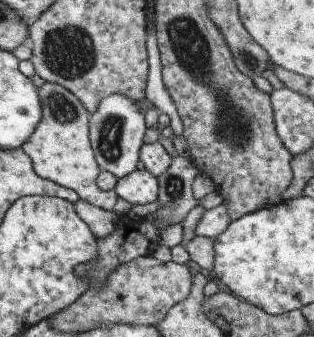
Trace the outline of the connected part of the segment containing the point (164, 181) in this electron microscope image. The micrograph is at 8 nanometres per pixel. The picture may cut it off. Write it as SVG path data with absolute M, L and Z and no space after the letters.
M171 158L171 165L167 165L167 169L156 177L159 207L145 217L168 226L174 223L181 224L188 212L199 204L192 193L192 183L197 174L197 169L190 160Z

